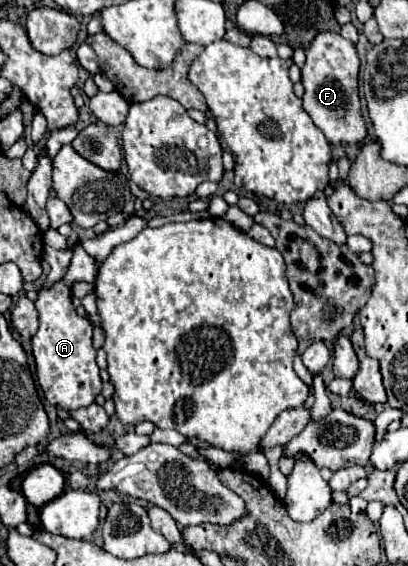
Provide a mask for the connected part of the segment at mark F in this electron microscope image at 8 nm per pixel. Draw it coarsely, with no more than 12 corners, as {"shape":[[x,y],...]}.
{"shape":[[318,34],[302,106],[336,146],[366,136],[356,46]]}

